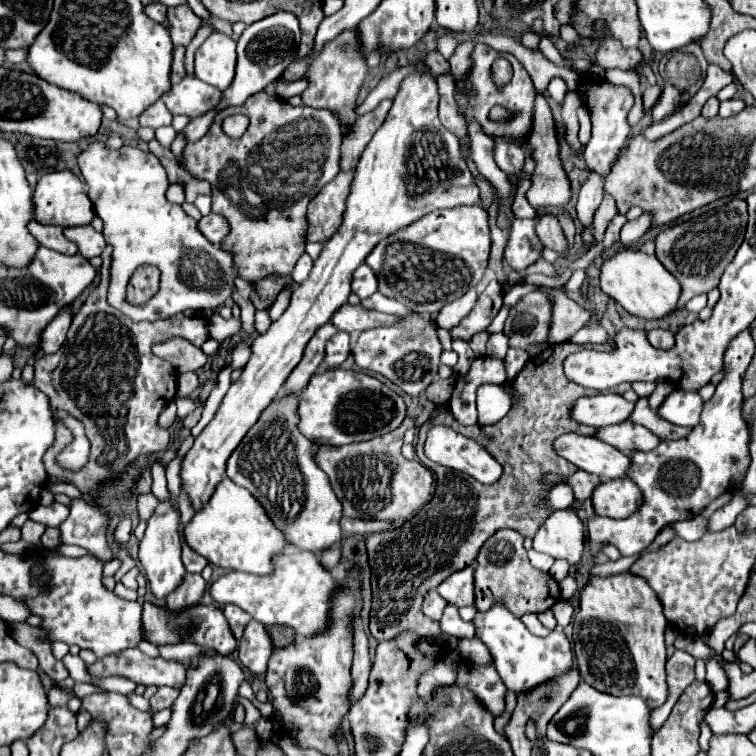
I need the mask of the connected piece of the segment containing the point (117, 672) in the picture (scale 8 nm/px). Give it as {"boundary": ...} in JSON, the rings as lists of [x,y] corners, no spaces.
{"boundary":[[[139,648],[123,650],[115,656],[107,656],[103,660],[97,660],[93,666],[89,666],[89,672],[93,676],[125,676],[137,684],[143,686],[171,686],[171,688],[183,688],[183,676],[187,676],[187,664],[191,662],[177,662],[177,660],[165,660],[161,656],[149,658]]]}

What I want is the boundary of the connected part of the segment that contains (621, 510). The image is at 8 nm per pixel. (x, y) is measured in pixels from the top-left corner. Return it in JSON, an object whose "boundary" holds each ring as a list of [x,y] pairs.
{"boundary":[[[627,476],[623,480],[603,480],[593,490],[593,508],[599,516],[627,518],[641,504],[641,492]]]}

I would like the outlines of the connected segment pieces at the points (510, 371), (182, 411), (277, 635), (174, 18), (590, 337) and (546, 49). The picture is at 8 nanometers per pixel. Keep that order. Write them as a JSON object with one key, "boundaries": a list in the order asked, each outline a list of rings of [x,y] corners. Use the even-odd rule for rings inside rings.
{"boundaries":[[[[509,348],[507,350],[507,356],[505,356],[505,368],[507,368],[507,378],[515,378],[521,370],[523,370],[523,366],[525,366],[525,362],[527,362],[527,352],[523,352],[523,350],[517,350],[517,348]]],[[[175,396],[175,406],[177,406],[177,416],[179,418],[185,418],[189,412],[193,412],[199,404],[193,400],[193,398],[181,398],[181,396]]],[[[271,624],[271,626],[267,626],[267,634],[271,636],[271,642],[275,644],[275,650],[287,648],[287,646],[291,646],[297,640],[295,632],[291,632],[291,628],[287,628],[287,626]]],[[[187,4],[169,8],[167,18],[169,18],[169,32],[173,38],[173,44],[187,48],[201,26],[201,18],[197,18]]],[[[585,326],[581,328],[569,342],[573,344],[607,344],[609,342],[609,334],[605,328],[601,326]]],[[[543,36],[541,38],[539,48],[542,53],[556,65],[572,69],[568,65],[566,59],[559,53],[559,51],[555,48],[553,42],[547,36]]]]}

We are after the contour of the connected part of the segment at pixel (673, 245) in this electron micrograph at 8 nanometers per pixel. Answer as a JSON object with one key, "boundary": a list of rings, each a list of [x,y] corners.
{"boundary":[[[733,196],[721,208],[709,210],[707,214],[689,218],[675,226],[667,226],[655,236],[655,256],[681,284],[677,310],[683,310],[693,296],[707,294],[711,288],[719,284],[725,266],[733,260],[735,252],[739,250],[739,244],[743,242],[745,228],[747,202],[743,196]]]}

